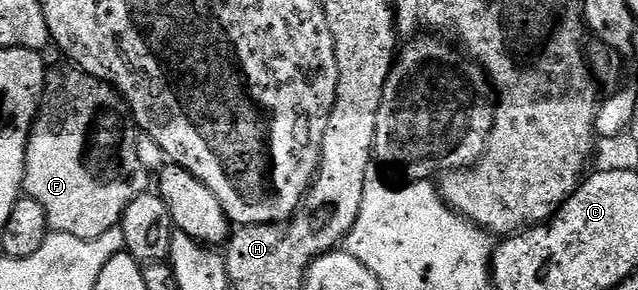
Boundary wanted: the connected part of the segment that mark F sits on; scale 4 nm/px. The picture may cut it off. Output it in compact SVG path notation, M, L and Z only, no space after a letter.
M49 67L44 78L44 94L26 146L22 192L46 210L46 222L51 231L89 240L119 225L126 206L130 206L138 194L149 191L150 173L138 159L138 132L130 126L130 113L123 96L112 85L78 67L63 67Z

